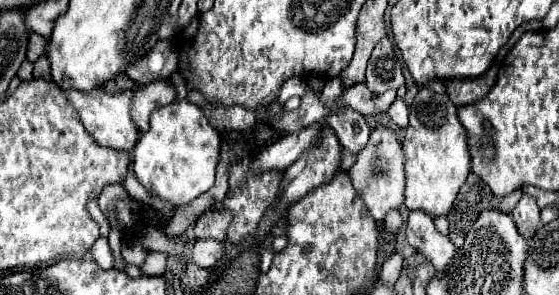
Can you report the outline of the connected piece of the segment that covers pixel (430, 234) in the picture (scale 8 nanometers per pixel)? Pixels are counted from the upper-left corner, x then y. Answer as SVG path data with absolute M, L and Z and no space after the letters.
M411 211L407 223L407 241L427 259L439 273L447 273L449 265L457 257L457 249L453 243L441 235L433 219L423 211Z

